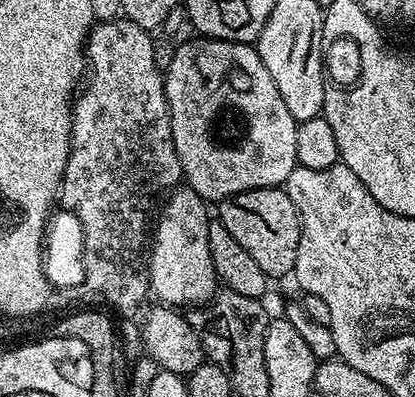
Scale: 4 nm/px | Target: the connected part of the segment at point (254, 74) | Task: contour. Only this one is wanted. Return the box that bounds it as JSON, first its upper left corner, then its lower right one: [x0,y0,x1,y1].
[163,36,297,203]

